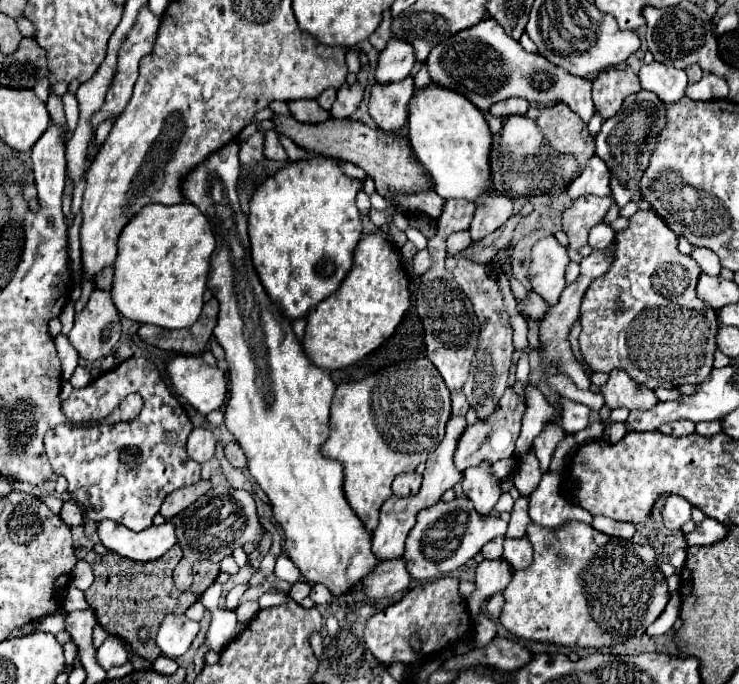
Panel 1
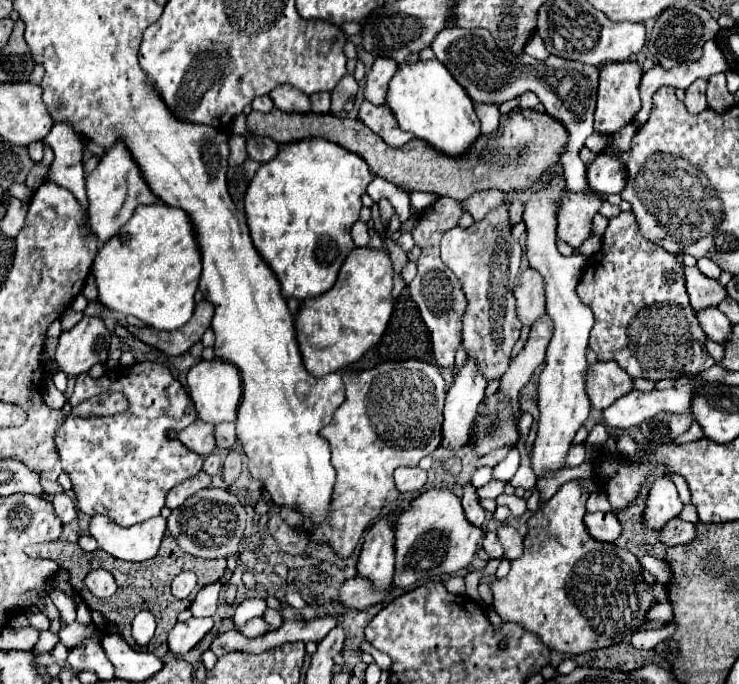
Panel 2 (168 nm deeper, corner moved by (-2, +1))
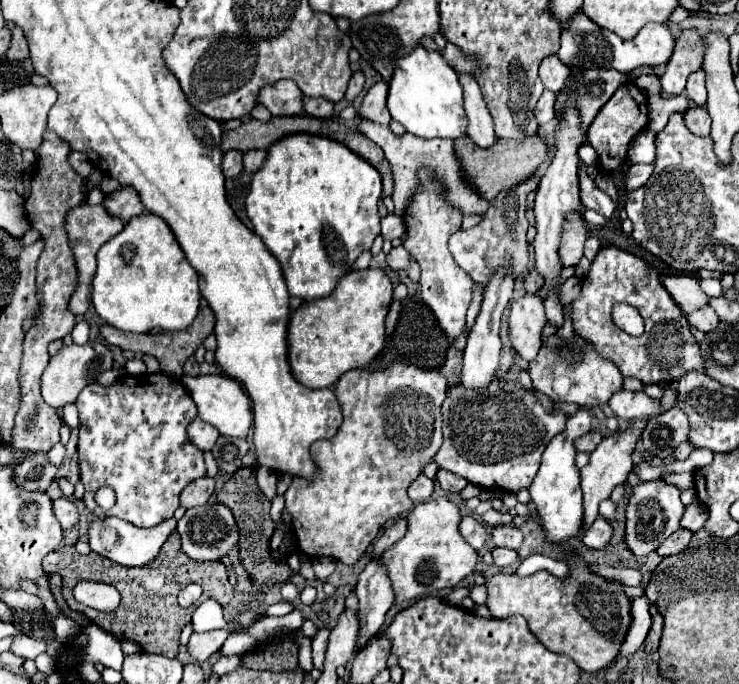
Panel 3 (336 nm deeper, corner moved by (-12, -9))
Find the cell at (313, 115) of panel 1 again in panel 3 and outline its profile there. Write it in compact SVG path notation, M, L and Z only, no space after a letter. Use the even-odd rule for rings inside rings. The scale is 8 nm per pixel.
M276 82L260 92L260 104L264 104L272 116L300 116L304 112L304 94L294 82Z

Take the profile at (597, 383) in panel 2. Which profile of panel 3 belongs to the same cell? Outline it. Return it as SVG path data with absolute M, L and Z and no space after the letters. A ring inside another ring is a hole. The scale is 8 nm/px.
M556 334L542 344L540 354L530 362L528 374L534 382L534 388L554 402L574 402L580 406L606 406L610 398L622 390L624 378L614 362L608 362L592 350L592 344L584 342L580 336L572 344L560 344Z

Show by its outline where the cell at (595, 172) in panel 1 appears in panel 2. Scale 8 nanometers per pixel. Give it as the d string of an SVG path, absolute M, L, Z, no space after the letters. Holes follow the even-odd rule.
M598 154L594 164L588 166L588 184L600 194L620 194L626 184L626 168L612 156Z

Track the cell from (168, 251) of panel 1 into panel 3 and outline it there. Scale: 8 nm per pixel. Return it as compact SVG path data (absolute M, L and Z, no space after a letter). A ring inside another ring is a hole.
M142 214L132 218L132 222L128 222L116 238L112 238L112 242L106 242L102 246L96 258L98 268L92 280L92 304L106 324L112 324L114 328L126 332L152 332L152 330L178 332L186 330L198 316L200 308L198 272L186 260L176 236L172 234L164 218L154 214Z

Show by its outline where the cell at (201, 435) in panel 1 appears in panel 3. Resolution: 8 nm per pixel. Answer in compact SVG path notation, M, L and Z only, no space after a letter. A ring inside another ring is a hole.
M196 418L188 426L188 438L190 438L190 442L194 446L198 446L202 452L210 452L214 448L214 444L216 444L218 436L220 436L220 432L214 426L202 422L200 418Z

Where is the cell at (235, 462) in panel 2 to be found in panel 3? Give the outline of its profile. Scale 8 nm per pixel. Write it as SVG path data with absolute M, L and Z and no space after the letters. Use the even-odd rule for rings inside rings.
M240 468L232 474L232 478L224 484L224 488L218 492L218 502L226 504L234 518L236 524L240 526L240 558L248 574L258 580L260 584L276 584L276 582L286 582L292 574L292 570L280 566L270 554L268 554L268 542L274 532L274 522L270 520L270 502L264 498L264 494L256 486L256 470L254 468Z

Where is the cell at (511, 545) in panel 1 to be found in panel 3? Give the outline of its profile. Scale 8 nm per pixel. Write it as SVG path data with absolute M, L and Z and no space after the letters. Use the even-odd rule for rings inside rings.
M496 526L492 530L492 540L494 546L502 546L502 548L510 548L510 550L520 550L524 536L516 526Z

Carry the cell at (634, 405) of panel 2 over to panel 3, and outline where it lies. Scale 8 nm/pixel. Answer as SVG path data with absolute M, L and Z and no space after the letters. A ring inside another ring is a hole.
M620 390L612 396L610 408L622 420L652 420L662 414L660 400L650 398L646 392L628 392Z

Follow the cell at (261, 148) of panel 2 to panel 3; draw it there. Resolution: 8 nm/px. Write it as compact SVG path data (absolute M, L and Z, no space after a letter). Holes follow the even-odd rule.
M250 150L244 154L244 170L246 172L256 172L264 164L268 152L266 150Z

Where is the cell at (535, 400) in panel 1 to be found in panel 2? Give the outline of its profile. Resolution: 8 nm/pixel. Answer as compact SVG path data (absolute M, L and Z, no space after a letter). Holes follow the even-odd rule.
M508 452L508 456L492 468L492 480L508 482L520 466L520 452Z

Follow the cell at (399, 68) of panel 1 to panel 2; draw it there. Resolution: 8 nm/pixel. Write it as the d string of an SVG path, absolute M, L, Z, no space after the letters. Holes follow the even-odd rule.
M376 58L372 70L366 74L366 88L364 88L364 98L370 100L372 104L384 104L388 82L396 74L398 64L390 58Z

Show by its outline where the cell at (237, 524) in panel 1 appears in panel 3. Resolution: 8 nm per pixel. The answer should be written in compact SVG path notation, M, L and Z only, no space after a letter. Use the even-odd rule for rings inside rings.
M220 502L204 504L204 506L198 506L198 508L186 510L186 514L178 520L176 530L182 538L182 550L198 562L222 560L232 548L236 548L236 544L240 540L240 530L236 526L232 510L228 510L228 506L224 506Z

